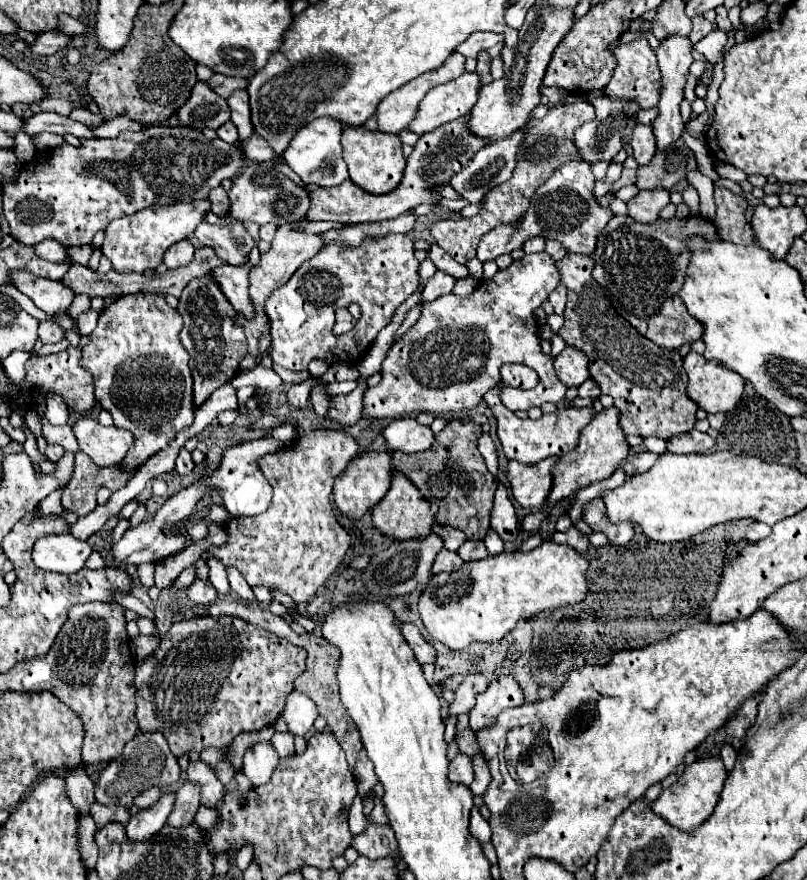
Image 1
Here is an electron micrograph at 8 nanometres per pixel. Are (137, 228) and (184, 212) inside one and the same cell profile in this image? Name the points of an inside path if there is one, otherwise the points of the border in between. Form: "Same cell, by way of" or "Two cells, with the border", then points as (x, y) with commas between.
Same cell, by way of (138, 231), (168, 227)

